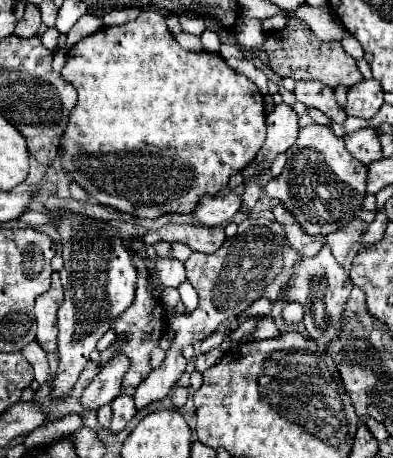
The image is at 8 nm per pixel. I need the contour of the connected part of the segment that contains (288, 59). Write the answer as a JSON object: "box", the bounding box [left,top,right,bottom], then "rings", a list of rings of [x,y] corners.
{"box":[268,33,362,89],"rings":[[[304,33],[300,39],[300,47],[296,49],[278,49],[268,51],[270,57],[270,69],[280,77],[292,77],[296,81],[320,81],[326,83],[330,89],[336,89],[338,85],[354,87],[362,81],[362,73],[356,67],[356,59],[352,59],[340,43],[324,43],[316,39],[312,33]]]}

